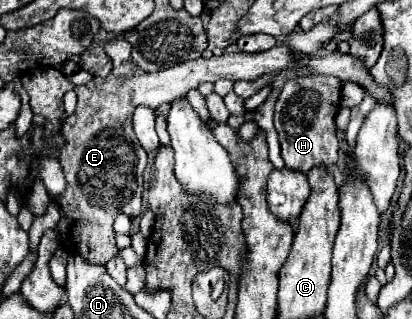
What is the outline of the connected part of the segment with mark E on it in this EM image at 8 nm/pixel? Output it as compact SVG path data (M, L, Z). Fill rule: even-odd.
M122 38L108 40L104 46L106 54L112 58L114 68L108 78L92 78L92 82L84 86L74 86L78 96L78 104L72 116L60 128L60 136L64 138L66 146L60 150L60 164L66 178L66 190L54 196L54 202L60 206L60 222L56 226L60 234L60 246L72 254L80 254L86 262L98 264L98 258L112 258L112 250L116 248L116 234L112 230L114 218L124 212L130 218L140 214L142 206L142 174L146 168L146 152L140 148L140 142L132 130L132 114L138 106L158 108L170 100L186 96L188 90L198 88L202 82L216 82L220 78L228 80L252 80L262 76L264 72L276 70L290 70L294 62L316 70L320 74L336 76L342 82L358 82L366 88L376 100L384 100L392 104L392 96L384 92L370 76L368 68L360 64L354 56L348 54L328 54L322 58L308 58L308 56L292 56L288 48L274 46L270 50L258 54L244 54L244 52L230 52L222 56L198 58L188 60L184 64L172 66L160 72L144 72L136 68L130 58L130 44Z

